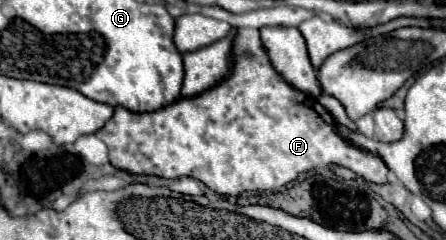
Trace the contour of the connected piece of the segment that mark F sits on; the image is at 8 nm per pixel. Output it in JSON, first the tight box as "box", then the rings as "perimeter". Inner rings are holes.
{"box":[95,28,389,196],"perimeter":[[[237,28],[233,38],[231,74],[211,90],[195,98],[181,98],[175,104],[155,112],[135,114],[119,106],[115,108],[113,118],[107,120],[105,126],[95,132],[95,136],[105,140],[109,146],[109,162],[117,168],[129,170],[133,174],[155,174],[163,178],[191,176],[201,180],[217,194],[229,196],[255,190],[277,190],[295,180],[297,174],[327,164],[341,164],[351,168],[355,174],[373,184],[385,184],[389,174],[389,168],[381,156],[349,144],[339,134],[335,118],[311,94],[301,92],[285,82],[285,78],[273,68],[261,44],[259,30],[255,28]]]}

